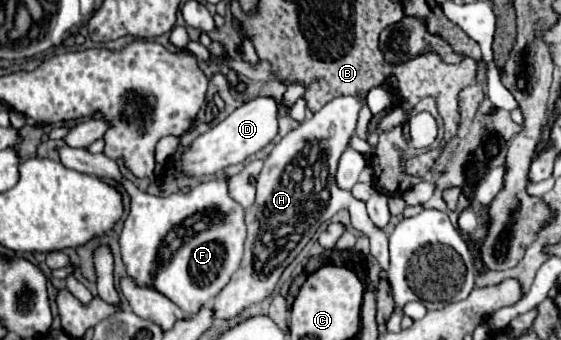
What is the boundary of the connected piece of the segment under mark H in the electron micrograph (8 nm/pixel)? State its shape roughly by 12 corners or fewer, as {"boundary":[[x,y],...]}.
{"boundary":[[359,96],[273,148],[245,214],[241,268],[213,300],[231,320],[271,296],[321,222],[347,208],[387,270],[387,234],[335,184]]}

